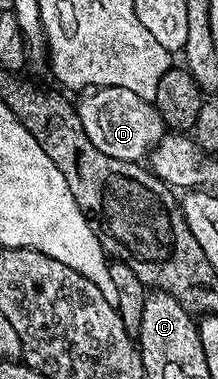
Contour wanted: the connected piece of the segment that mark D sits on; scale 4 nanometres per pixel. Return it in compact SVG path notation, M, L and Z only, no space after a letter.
M97 87L81 94L79 99L78 110L82 129L86 129L86 137L90 137L91 143L97 149L102 149L106 157L140 163L151 156L160 138L166 134L166 126L159 109L152 101L138 97L138 93L130 93L130 89Z

